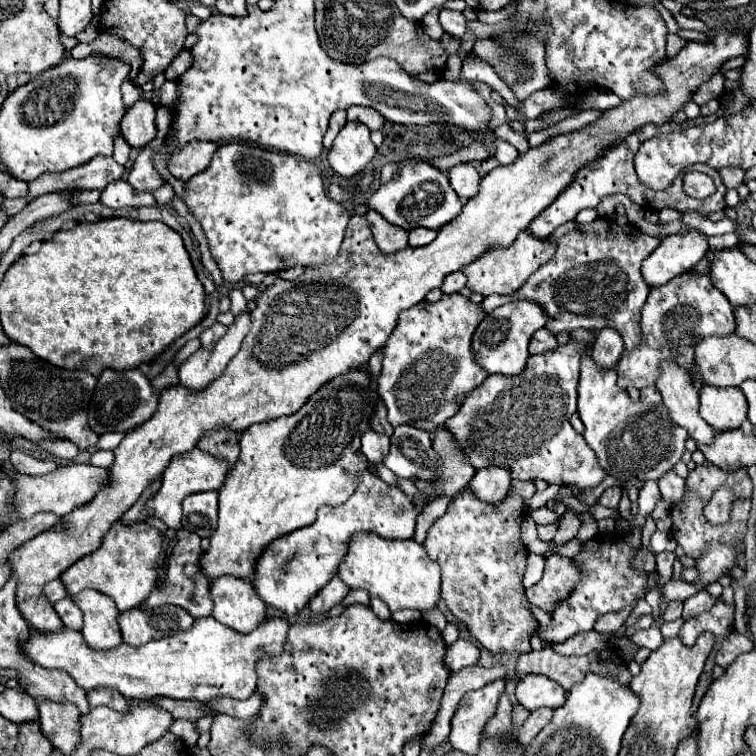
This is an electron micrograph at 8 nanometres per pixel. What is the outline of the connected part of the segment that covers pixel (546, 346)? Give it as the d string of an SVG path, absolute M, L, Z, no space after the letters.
M539 329L533 337L531 337L531 343L529 343L529 353L545 353L545 351L551 351L557 347L557 339L555 335L549 331L549 329Z

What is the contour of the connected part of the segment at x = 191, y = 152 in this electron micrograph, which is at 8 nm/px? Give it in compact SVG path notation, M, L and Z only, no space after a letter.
M191 141L181 149L169 163L169 171L173 177L181 181L189 181L191 177L203 173L209 167L211 157L219 149L217 143L209 141Z

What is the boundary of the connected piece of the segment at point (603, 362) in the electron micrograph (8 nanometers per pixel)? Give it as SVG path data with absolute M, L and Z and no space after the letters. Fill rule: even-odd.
M603 329L597 333L597 339L593 343L593 351L591 357L593 361L603 367L603 369L611 369L617 365L621 353L623 353L623 339L619 337L619 333L615 329Z

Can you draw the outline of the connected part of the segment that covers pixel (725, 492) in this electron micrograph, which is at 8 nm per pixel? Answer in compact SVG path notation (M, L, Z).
M719 489L715 491L715 495L711 497L709 505L705 507L705 517L719 525L729 521L729 511L731 511L731 503L733 503L733 493L729 489Z

